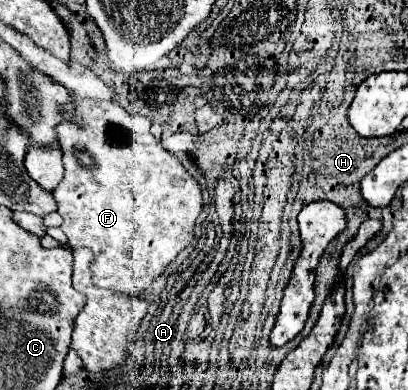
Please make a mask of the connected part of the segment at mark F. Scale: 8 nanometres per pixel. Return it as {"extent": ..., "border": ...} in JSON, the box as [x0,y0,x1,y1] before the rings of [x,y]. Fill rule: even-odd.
{"extent":[52,118,202,304],"border":[[[148,118],[140,120],[138,126],[70,126],[70,122],[66,126],[58,126],[58,140],[60,140],[60,148],[64,152],[62,160],[64,160],[64,180],[62,184],[52,192],[58,204],[58,214],[62,216],[62,232],[68,236],[68,247],[74,252],[74,248],[90,248],[94,252],[94,284],[100,288],[108,288],[108,290],[118,290],[124,292],[128,296],[136,296],[134,300],[138,300],[138,304],[147,302],[135,294],[140,294],[146,286],[150,286],[158,276],[162,276],[168,268],[168,264],[184,250],[190,246],[190,238],[194,238],[194,224],[196,218],[202,212],[202,190],[198,186],[198,182],[188,174],[188,170],[176,160],[176,156],[172,156],[170,152],[166,152],[162,148],[162,144],[154,138],[154,134],[150,132],[152,122]]]}

